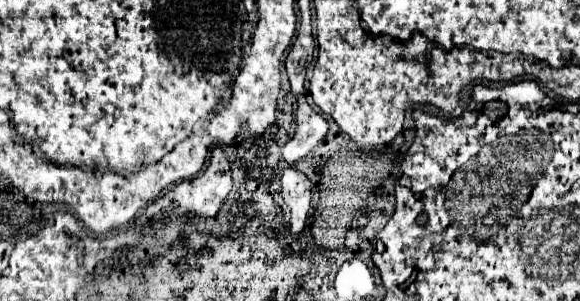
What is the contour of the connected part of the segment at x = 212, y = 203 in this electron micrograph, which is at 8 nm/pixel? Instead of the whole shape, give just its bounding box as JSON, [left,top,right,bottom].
[172,147,232,217]

